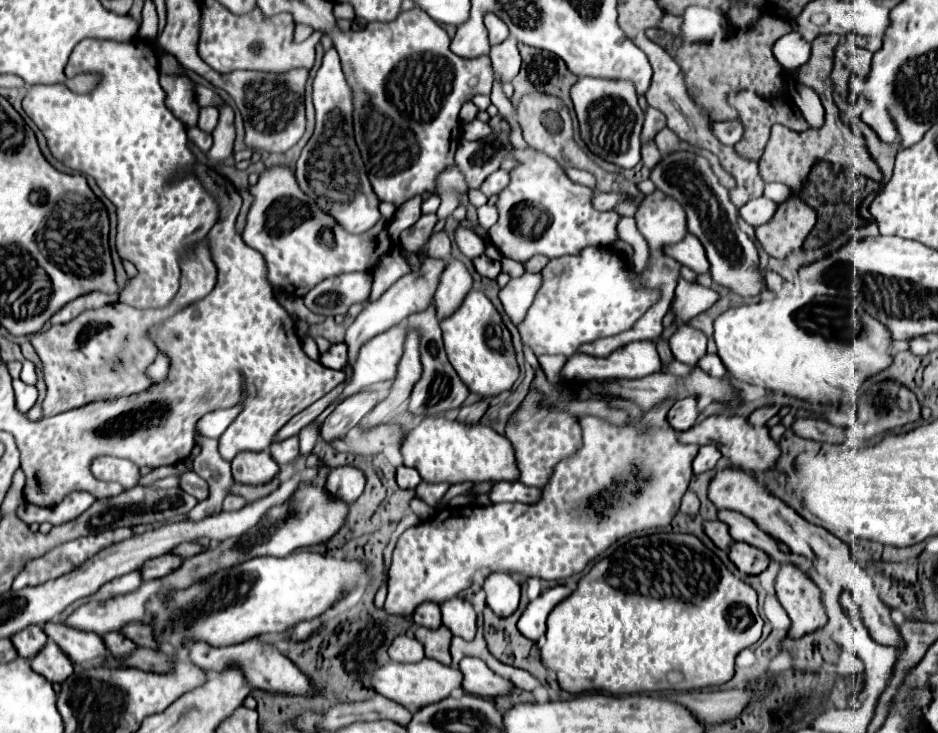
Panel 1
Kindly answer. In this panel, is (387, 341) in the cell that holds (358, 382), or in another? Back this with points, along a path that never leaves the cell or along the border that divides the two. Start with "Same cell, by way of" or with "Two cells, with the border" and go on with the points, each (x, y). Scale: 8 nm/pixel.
Same cell, by way of (371, 360)

